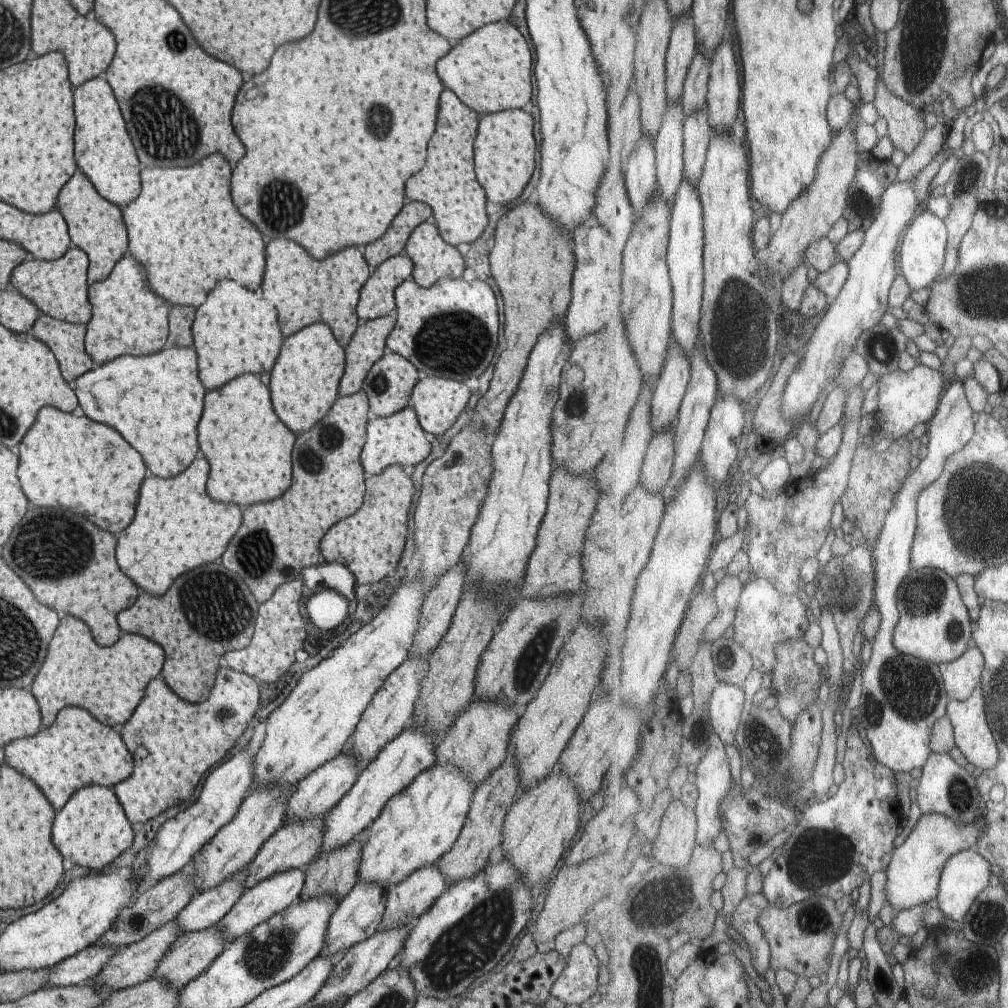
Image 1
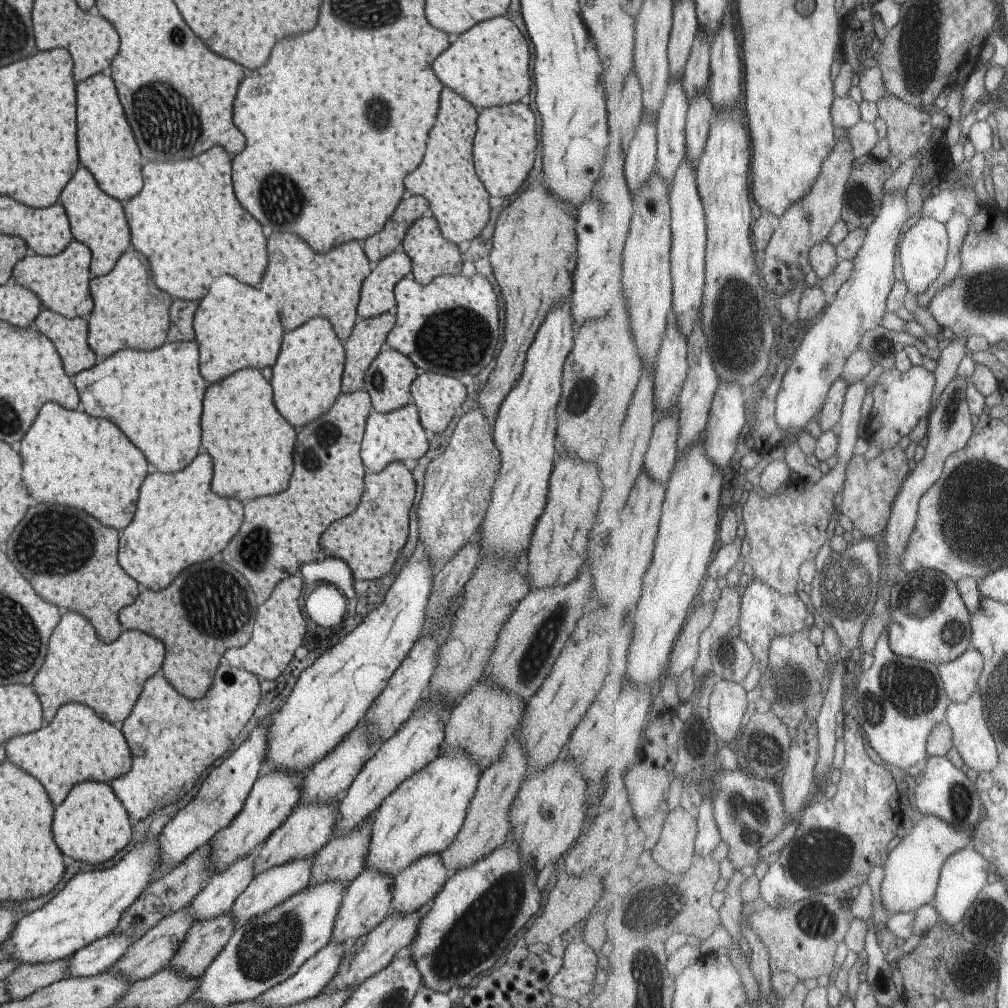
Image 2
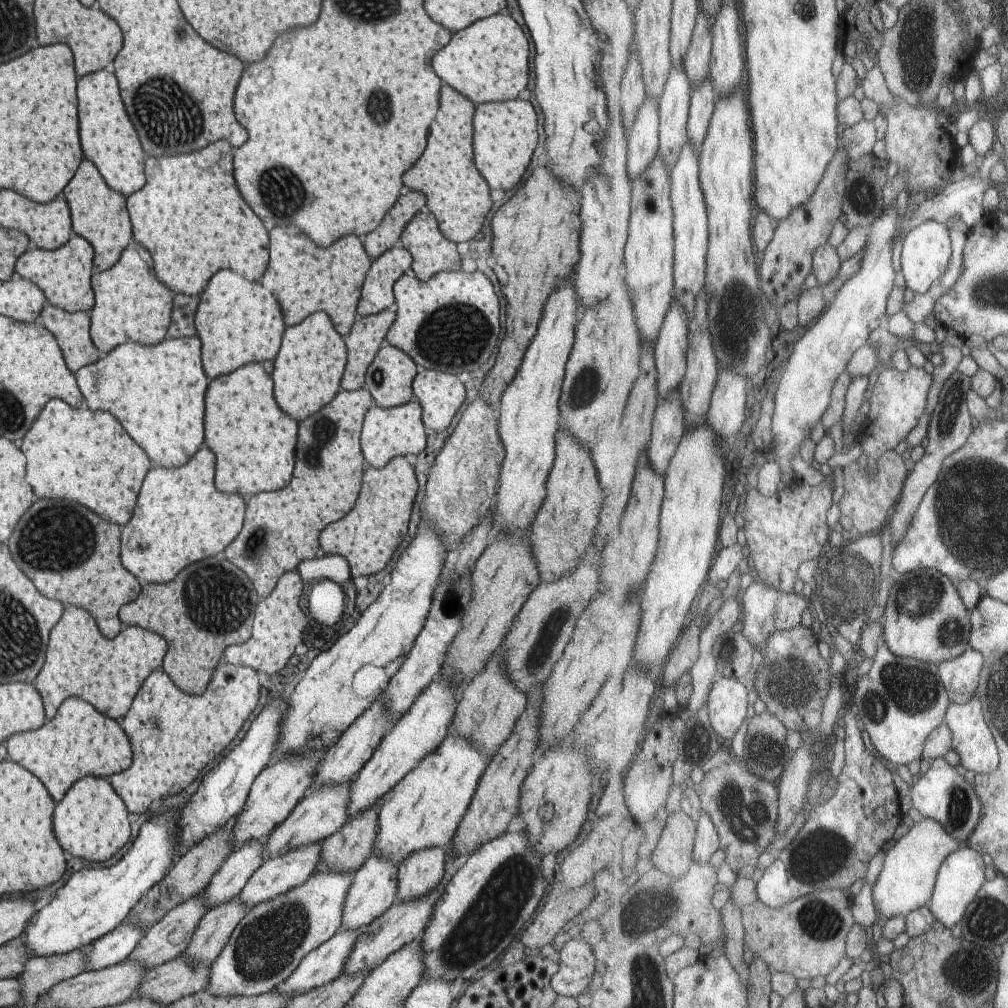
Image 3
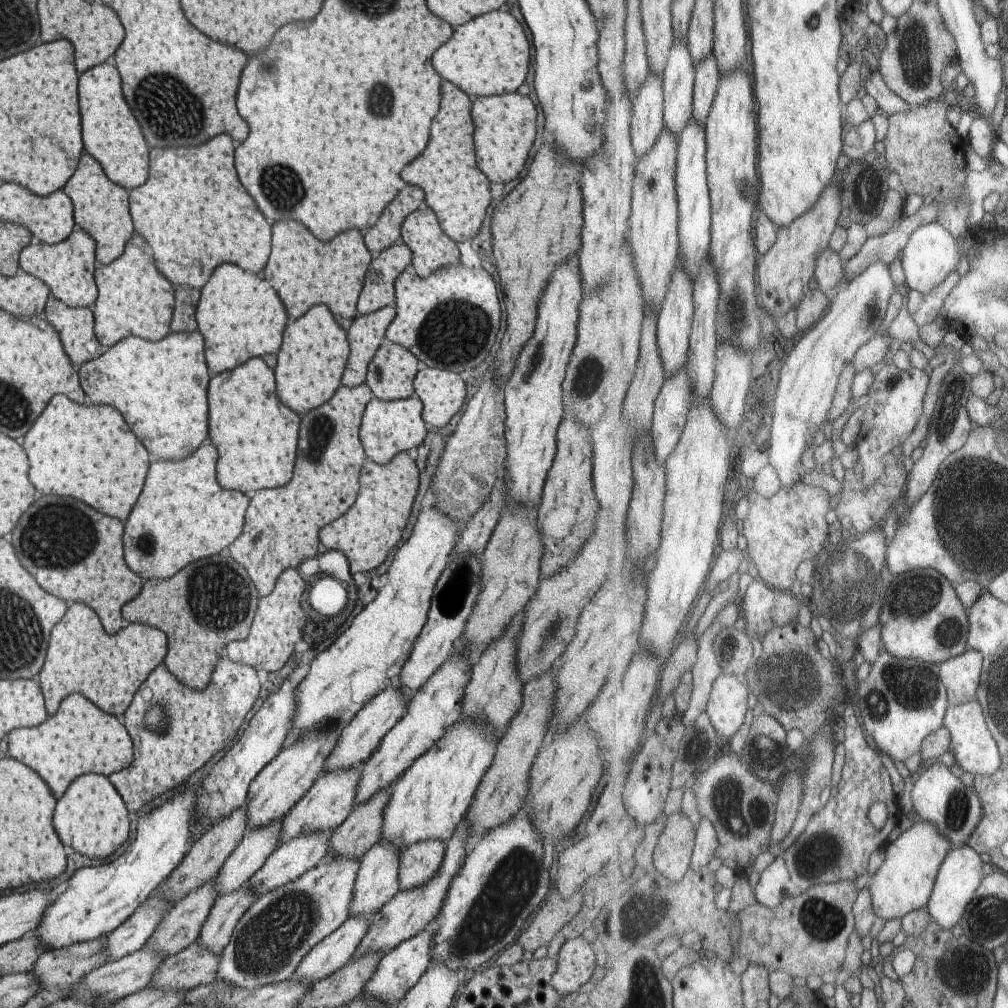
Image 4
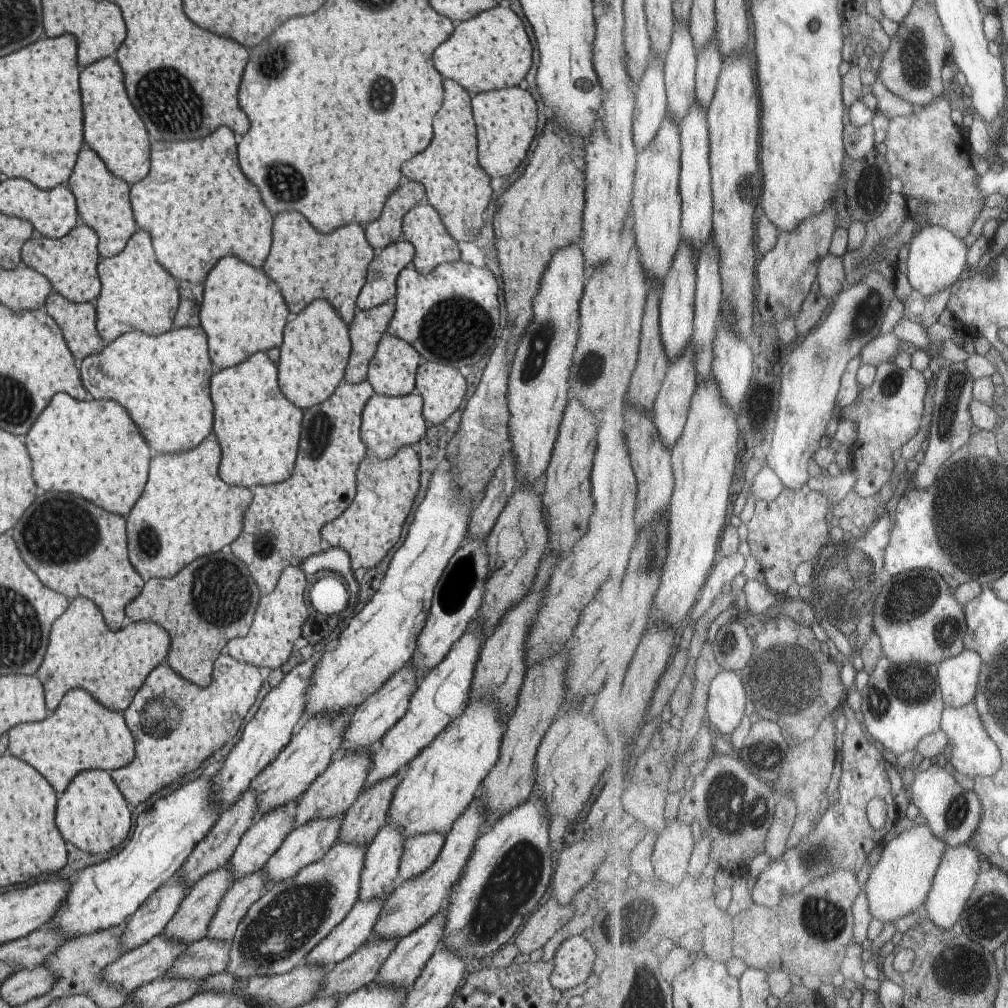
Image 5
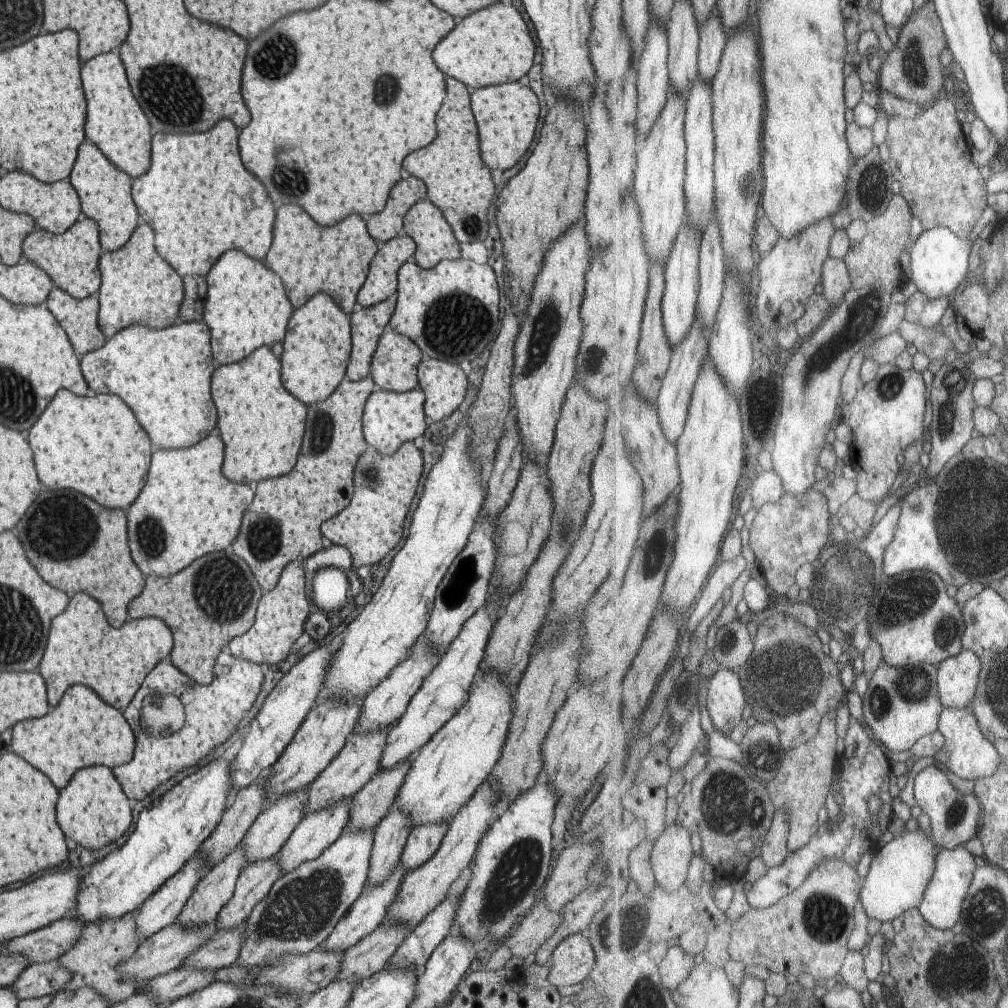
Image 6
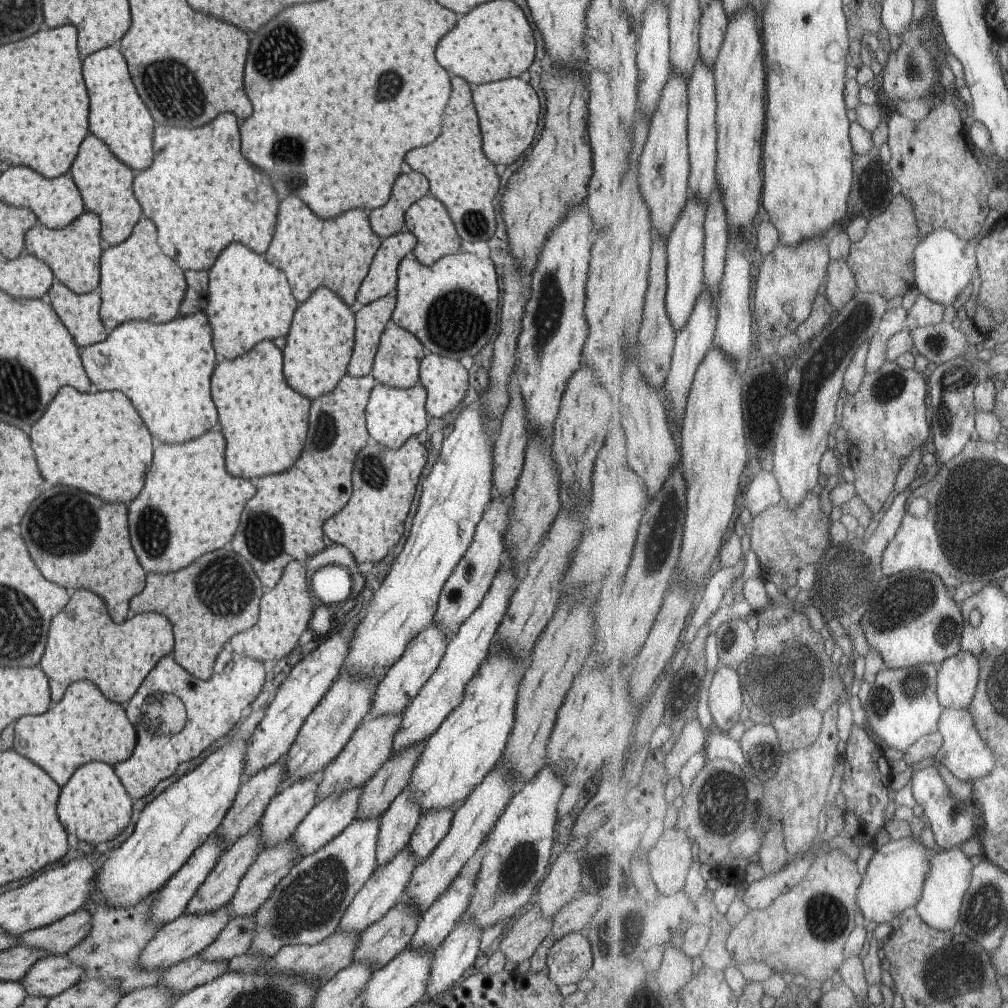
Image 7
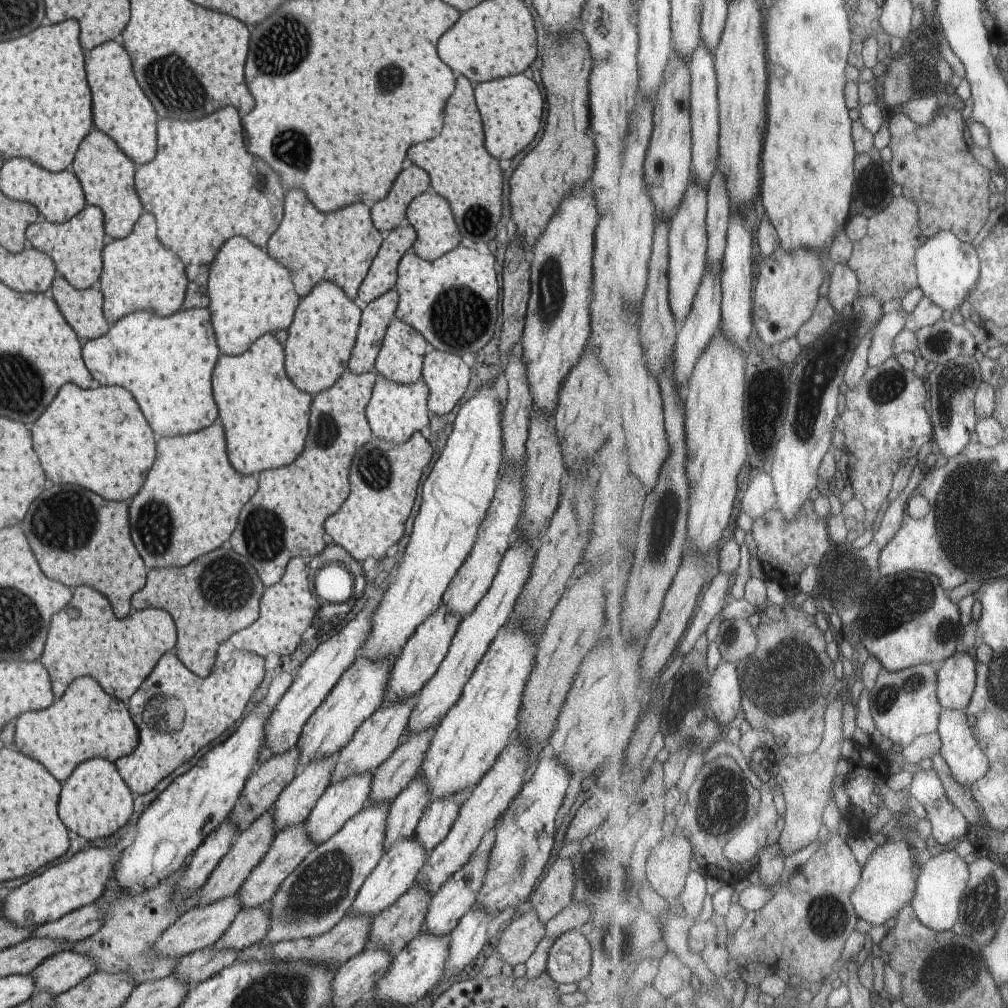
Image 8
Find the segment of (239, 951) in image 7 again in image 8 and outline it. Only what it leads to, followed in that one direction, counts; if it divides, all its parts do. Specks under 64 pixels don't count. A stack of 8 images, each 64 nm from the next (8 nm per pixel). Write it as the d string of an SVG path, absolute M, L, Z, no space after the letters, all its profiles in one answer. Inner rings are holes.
M266 904L239 909L225 932L212 945L213 950L239 952L259 943L259 940L267 934L267 926L269 926L267 922L269 918L267 918L267 912L264 911L265 907Z

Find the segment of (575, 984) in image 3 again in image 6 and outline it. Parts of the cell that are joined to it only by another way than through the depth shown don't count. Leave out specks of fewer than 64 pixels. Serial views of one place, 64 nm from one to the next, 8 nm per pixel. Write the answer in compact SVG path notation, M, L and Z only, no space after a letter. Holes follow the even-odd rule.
M586 933L567 936L549 957L548 981L556 989L586 980L594 966L594 951Z

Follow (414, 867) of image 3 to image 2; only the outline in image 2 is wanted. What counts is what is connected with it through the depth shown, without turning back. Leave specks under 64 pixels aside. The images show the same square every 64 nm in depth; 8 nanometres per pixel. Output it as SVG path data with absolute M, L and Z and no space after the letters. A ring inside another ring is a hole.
M440 855L417 858L391 879L390 913L395 916L425 909L448 877Z

